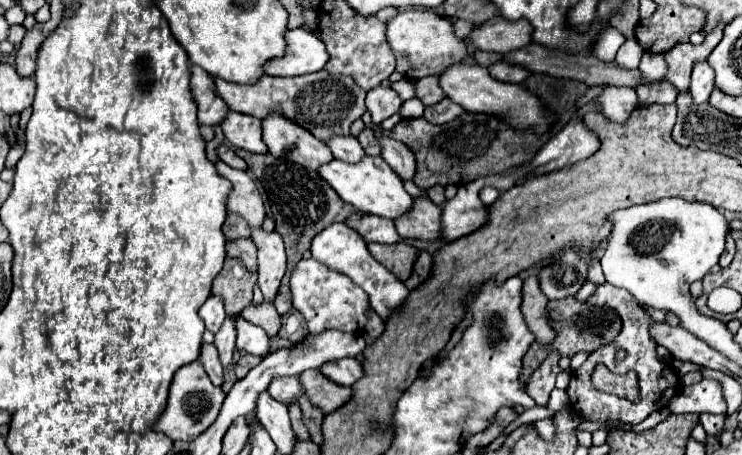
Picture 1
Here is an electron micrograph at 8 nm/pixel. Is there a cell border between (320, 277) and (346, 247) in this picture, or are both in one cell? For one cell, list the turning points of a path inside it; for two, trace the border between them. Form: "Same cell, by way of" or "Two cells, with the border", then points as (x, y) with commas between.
Two cells, with the border (312, 257), (330, 270), (337, 270), (349, 276), (368, 294), (371, 307)

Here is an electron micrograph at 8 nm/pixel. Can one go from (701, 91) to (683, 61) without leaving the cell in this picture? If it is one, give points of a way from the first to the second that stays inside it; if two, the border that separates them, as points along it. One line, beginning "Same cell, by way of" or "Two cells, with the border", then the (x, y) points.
Two cells, with the border (689, 91), (692, 79), (692, 70), (694, 69), (694, 66), (697, 65), (697, 63), (707, 61)

